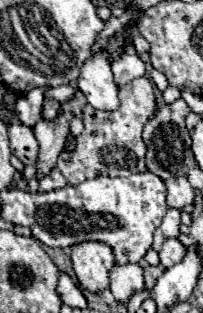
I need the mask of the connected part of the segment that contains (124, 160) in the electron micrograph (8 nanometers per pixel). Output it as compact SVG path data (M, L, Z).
M142 76L118 88L120 106L112 112L96 110L90 104L82 108L84 132L76 138L74 152L62 152L58 158L58 170L68 184L76 186L96 176L130 176L146 172L146 144L142 140L142 128L156 114L156 92L150 78Z

